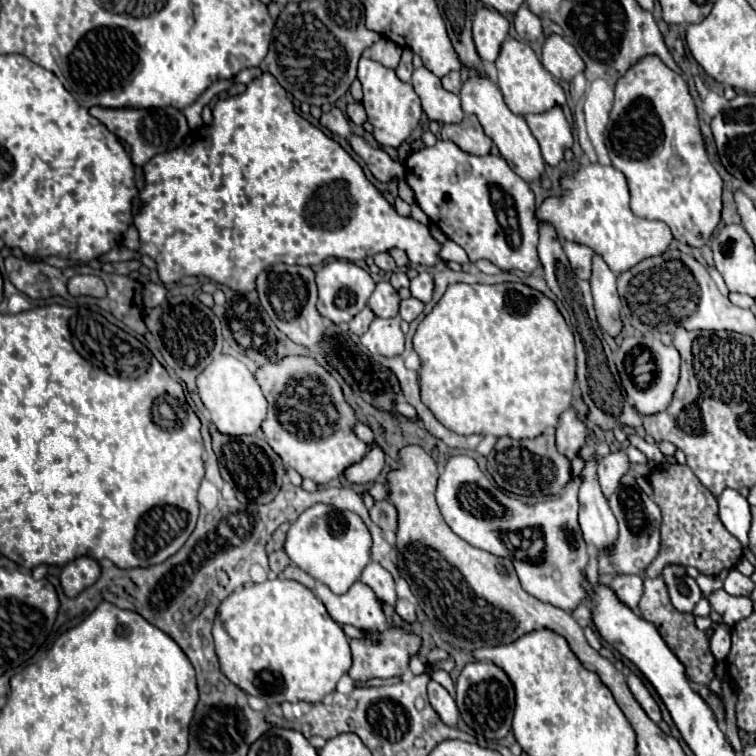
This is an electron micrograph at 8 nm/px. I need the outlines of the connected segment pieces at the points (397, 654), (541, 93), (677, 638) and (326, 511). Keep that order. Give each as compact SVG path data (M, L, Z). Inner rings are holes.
M388 628L384 634L368 634L368 640L350 640L352 648L352 668L350 676L354 680L366 682L370 678L392 678L392 676L402 676L408 670L408 656L416 654L420 648L420 638L414 634L406 634L396 628ZM374 640L380 640L374 644Z
M508 38L502 44L500 56L496 60L496 70L498 70L498 86L504 94L508 108L514 114L520 114L520 116L526 116L526 114L532 114L532 112L540 114L540 112L548 112L554 106L566 104L564 88L552 78L552 74L548 70L544 70L536 52L524 42Z
M646 578L644 580L644 596L640 600L640 612L644 620L650 620L660 636L664 638L664 642L668 644L668 648L676 654L676 658L684 664L686 668L686 676L688 680L696 682L696 684L710 684L710 680L716 676L714 674L714 656L710 652L710 644L708 644L708 636L696 628L694 624L694 614L682 614L678 612L672 602L668 600L668 592L664 586L664 580L658 578Z
M314 504L290 526L284 550L296 566L306 570L320 584L326 584L334 594L346 594L372 560L372 536L358 514L328 504Z

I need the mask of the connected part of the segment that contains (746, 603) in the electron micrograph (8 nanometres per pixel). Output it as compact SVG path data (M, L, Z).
M716 590L708 596L710 600L710 606L712 610L716 610L724 624L728 626L734 626L736 622L748 618L752 612L754 612L754 604L750 598L744 598L744 596L730 596L726 594L724 590Z

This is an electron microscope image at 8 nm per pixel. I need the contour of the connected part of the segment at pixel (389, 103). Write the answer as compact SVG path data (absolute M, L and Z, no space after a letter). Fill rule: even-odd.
M360 58L358 64L358 78L362 82L362 90L364 90L364 98L362 98L362 106L366 108L368 114L368 122L374 126L372 136L376 138L376 142L380 146L392 146L398 148L420 124L422 118L422 106L420 106L420 98L414 92L414 88L406 82L402 82L394 70L384 68L378 62L372 62L368 58Z

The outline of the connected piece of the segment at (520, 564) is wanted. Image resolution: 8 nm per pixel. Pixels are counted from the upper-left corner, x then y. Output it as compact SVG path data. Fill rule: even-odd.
M452 456L438 478L436 502L446 524L460 538L494 556L508 558L528 594L572 612L582 600L586 600L584 566L588 560L586 544L582 542L578 528L578 488L580 480L572 478L560 498L524 504L490 484L470 456ZM570 536L578 538L578 546Z

